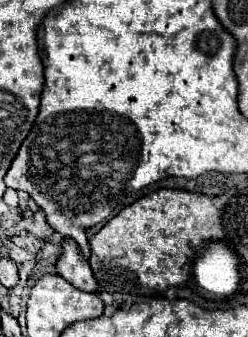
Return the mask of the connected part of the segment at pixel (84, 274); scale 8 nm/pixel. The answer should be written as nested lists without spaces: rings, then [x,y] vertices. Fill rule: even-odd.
[[[64,239],[62,241],[62,255],[56,263],[58,275],[62,275],[66,281],[70,281],[74,287],[82,291],[94,293],[98,289],[98,283],[90,271],[88,261],[82,257],[80,247],[74,239]]]

